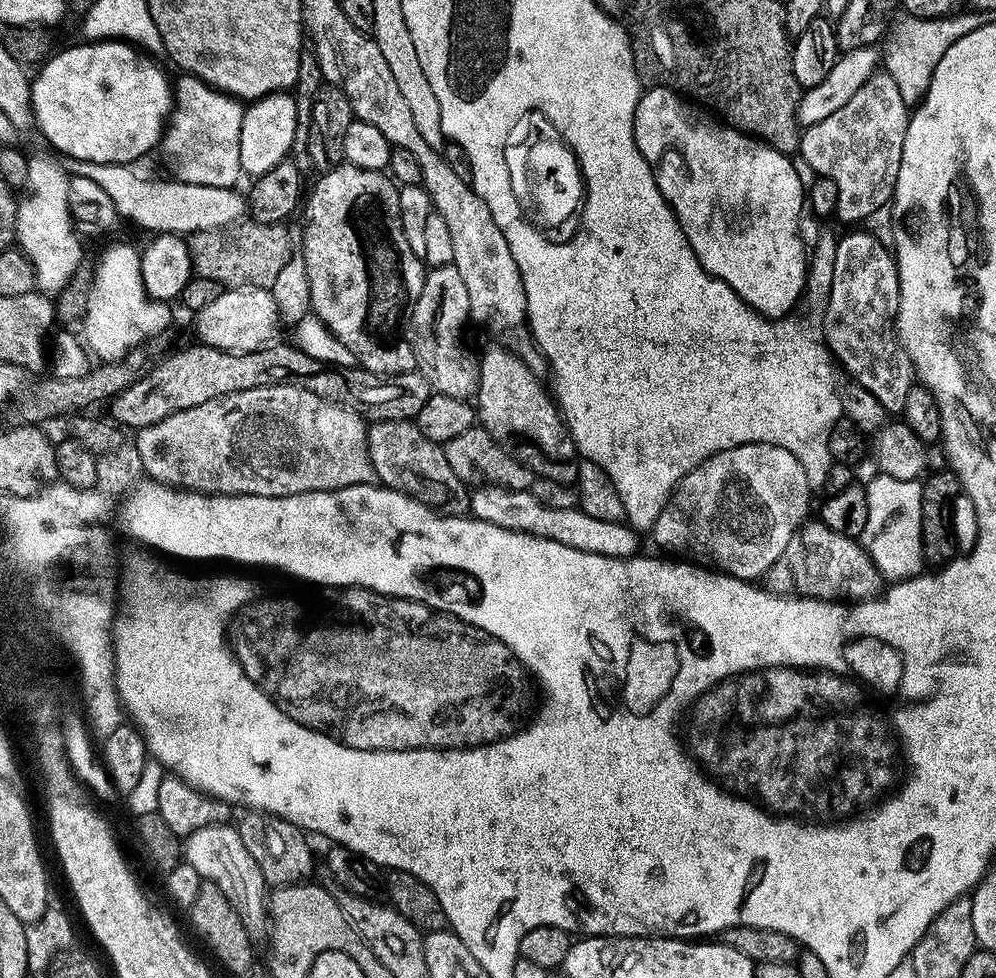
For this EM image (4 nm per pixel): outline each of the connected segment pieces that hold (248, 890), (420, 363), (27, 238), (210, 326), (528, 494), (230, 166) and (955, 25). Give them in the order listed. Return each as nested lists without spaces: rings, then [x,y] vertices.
[[[228,824],[208,825],[190,833],[183,841],[182,856],[187,864],[198,870],[201,880],[214,882],[214,886],[218,886],[218,890],[222,890],[222,894],[230,898],[249,936],[259,938],[263,932],[265,935],[269,931],[266,883],[259,865],[254,862],[254,858],[250,858],[250,850],[242,846],[242,838],[235,827]]]
[[[453,264],[428,268],[422,294],[418,294],[414,335],[416,337],[416,367],[430,382],[433,393],[468,400],[480,387],[481,357],[472,353],[468,332],[464,327],[472,320],[470,294],[462,283],[462,274]]]
[[[33,155],[16,205],[15,243],[32,263],[36,288],[45,294],[62,291],[80,264],[81,237],[68,209],[69,179],[68,173],[63,172],[55,159]]]
[[[258,286],[230,288],[218,299],[210,302],[202,311],[195,313],[196,332],[199,343],[208,344],[223,352],[246,354],[254,350],[269,348],[281,339],[282,321],[278,314],[278,306],[274,302],[271,291]]]
[[[480,486],[473,492],[476,493],[472,496],[470,512],[475,519],[482,522],[490,522],[506,530],[546,538],[550,542],[562,542],[562,546],[570,546],[574,550],[586,550],[590,554],[625,558],[637,555],[637,533],[627,523],[598,522],[598,518],[590,518],[590,514],[581,512],[579,507],[554,510],[554,506],[545,506],[543,502],[538,502],[538,498],[534,498],[531,490],[519,492],[495,486]]]
[[[181,75],[181,80],[174,84],[174,103],[166,121],[166,129],[160,137],[158,153],[164,159],[171,175],[177,180],[198,186],[218,186],[236,188],[242,179],[240,170],[240,131],[244,108],[241,101],[218,88],[205,84],[198,76]]]
[[[956,15],[942,16],[939,20],[903,18],[904,20],[898,21],[897,24],[895,21],[891,25],[882,44],[882,64],[883,67],[888,67],[885,68],[887,75],[894,78],[905,104],[919,105],[928,93],[938,62],[942,62],[942,54],[946,54],[946,50],[950,50],[950,46],[954,46],[958,38],[970,34],[978,27],[977,21],[972,21],[970,17]]]

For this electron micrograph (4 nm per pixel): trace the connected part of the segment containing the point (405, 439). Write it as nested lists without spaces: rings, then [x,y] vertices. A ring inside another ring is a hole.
[[[412,420],[373,423],[368,429],[368,453],[372,455],[376,477],[383,487],[392,488],[423,504],[441,506],[458,488],[457,478],[450,470],[450,462],[446,462],[443,447],[430,442],[430,438],[426,438]]]

